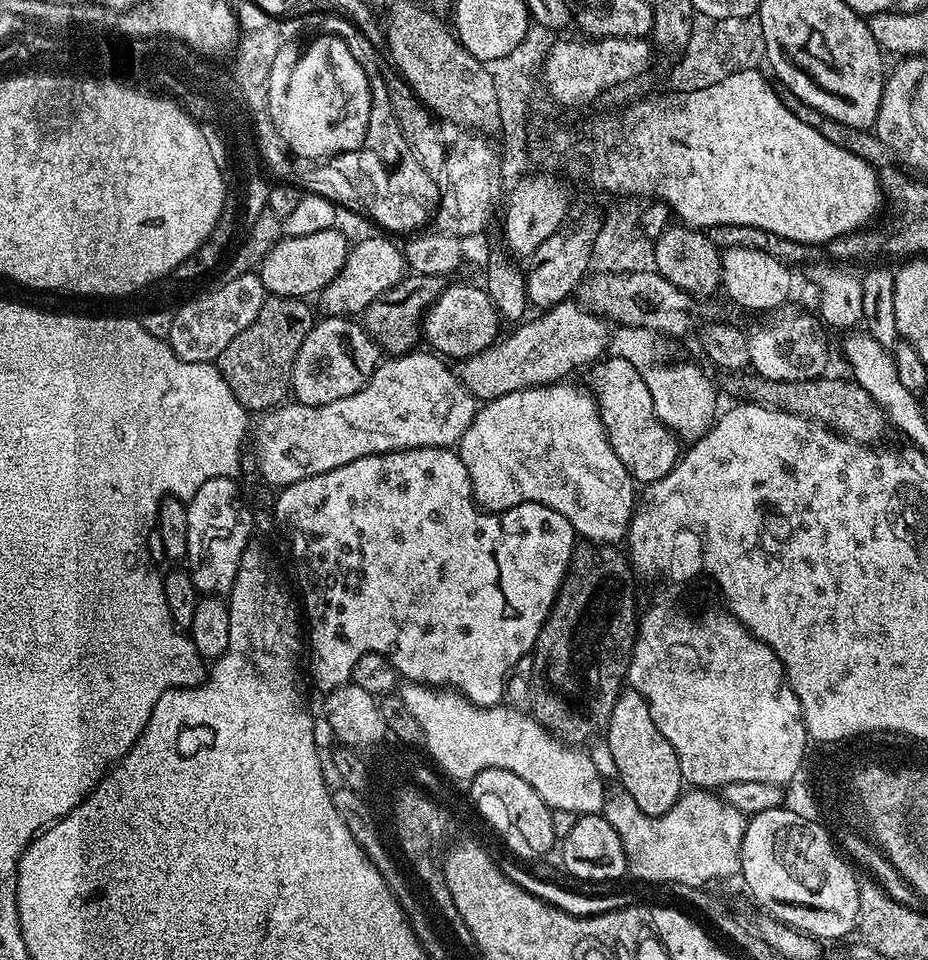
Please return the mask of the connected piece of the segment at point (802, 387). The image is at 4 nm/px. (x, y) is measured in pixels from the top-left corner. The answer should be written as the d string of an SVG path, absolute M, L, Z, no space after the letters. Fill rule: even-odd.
M752 370L742 372L721 371L718 376L718 388L721 393L736 396L737 401L761 404L774 410L782 410L790 414L805 416L807 420L815 420L826 428L831 428L839 436L853 440L855 444L876 446L881 443L886 429L886 415L874 400L852 378L846 380L828 380L819 378L806 381L775 381L755 374Z

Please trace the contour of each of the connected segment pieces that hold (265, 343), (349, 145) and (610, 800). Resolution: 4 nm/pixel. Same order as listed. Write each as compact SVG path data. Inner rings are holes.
M269 295L262 302L262 310L258 310L258 318L222 350L218 361L222 378L226 378L226 386L249 413L267 413L289 399L294 358L298 358L298 350L302 350L302 342L306 342L314 323L308 304L299 296Z
M320 34L314 39L298 60L275 60L265 93L266 112L279 132L281 143L293 157L305 160L327 159L355 152L364 144L366 127L372 123L374 116L369 80L346 42L332 34Z
M612 787L606 791L602 815L614 826L618 838L622 838L631 879L645 880L648 884L682 883L703 888L711 885L711 880L740 876L740 851L748 817L724 803L715 791L685 791L666 814L647 816L638 810L638 802L630 798L626 789Z

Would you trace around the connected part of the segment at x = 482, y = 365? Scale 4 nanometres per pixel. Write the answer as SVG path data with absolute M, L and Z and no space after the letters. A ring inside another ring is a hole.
M565 302L541 311L537 320L525 319L508 337L497 339L491 348L469 356L458 375L466 390L477 401L487 402L514 394L514 390L537 388L563 381L571 372L587 369L605 355L609 321L604 316L581 306Z

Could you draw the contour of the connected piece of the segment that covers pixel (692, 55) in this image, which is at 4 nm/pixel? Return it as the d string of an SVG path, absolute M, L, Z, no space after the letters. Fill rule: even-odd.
M697 15L692 22L692 37L688 47L682 53L680 65L672 72L672 80L681 92L702 90L711 84L717 84L735 72L744 68L756 68L765 59L764 35L759 19L755 15L746 18L714 18Z

